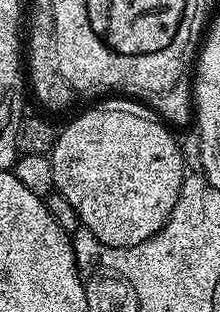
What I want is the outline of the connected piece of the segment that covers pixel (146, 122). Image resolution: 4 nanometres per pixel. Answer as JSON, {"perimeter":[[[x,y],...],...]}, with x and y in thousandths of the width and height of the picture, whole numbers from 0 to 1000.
{"perimeter":[[[618,321],[586,327],[600,327],[586,340],[436,340],[355,369],[295,417],[259,426],[227,497],[250,619],[282,625],[318,667],[336,667],[377,734],[409,740],[464,782],[518,795],[623,788],[714,750],[773,679],[791,679],[809,615],[845,567],[805,433],[782,433],[795,426],[741,388],[714,385],[686,349],[650,353]]]}

